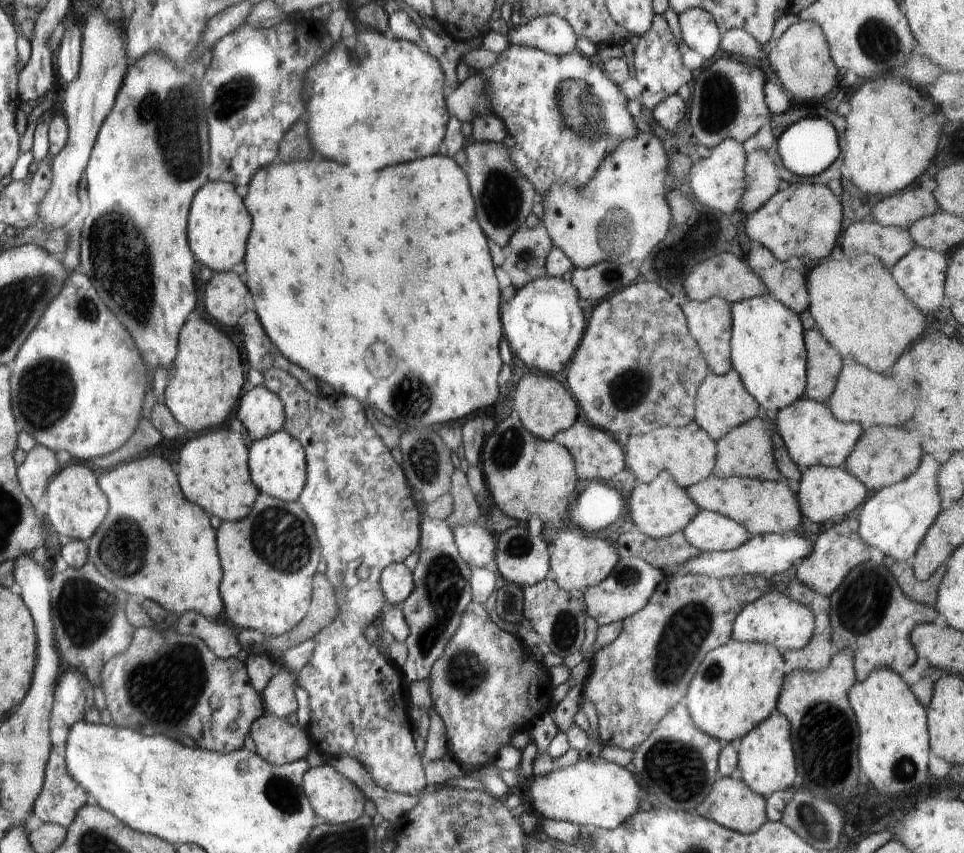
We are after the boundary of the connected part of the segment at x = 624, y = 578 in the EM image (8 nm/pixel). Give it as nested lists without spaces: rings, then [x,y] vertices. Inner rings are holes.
[[[620,557],[614,570],[601,584],[589,587],[583,593],[585,610],[599,626],[622,622],[646,606],[663,576],[662,572],[640,558]]]

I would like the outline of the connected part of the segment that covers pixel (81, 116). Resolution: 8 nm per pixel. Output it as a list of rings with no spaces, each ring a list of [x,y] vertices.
[[[98,6],[93,9],[85,20],[83,40],[81,43],[81,62],[78,77],[70,84],[64,94],[64,114],[70,126],[70,138],[67,146],[58,155],[50,159],[52,172],[52,188],[48,191],[43,204],[43,219],[40,227],[60,228],[70,222],[70,218],[78,213],[82,202],[78,202],[78,182],[84,174],[84,168],[88,164],[88,156],[91,156],[92,144],[99,134],[100,126],[106,119],[118,99],[119,92],[123,89],[122,82],[126,75],[127,44],[124,44],[124,36],[118,30],[116,24],[106,22],[106,14],[102,13]]]

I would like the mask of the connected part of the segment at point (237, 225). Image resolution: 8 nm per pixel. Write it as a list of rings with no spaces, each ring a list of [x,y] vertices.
[[[206,181],[196,192],[188,216],[188,244],[194,252],[194,258],[212,270],[232,270],[234,264],[244,260],[250,222],[252,220],[246,212],[244,200],[234,192],[232,184]]]

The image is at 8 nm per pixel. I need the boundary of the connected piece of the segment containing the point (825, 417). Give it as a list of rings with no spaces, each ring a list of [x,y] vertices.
[[[805,396],[776,412],[772,418],[775,430],[785,443],[789,456],[801,471],[815,465],[844,467],[864,429],[861,424],[855,422],[845,423],[836,420],[828,405]]]

